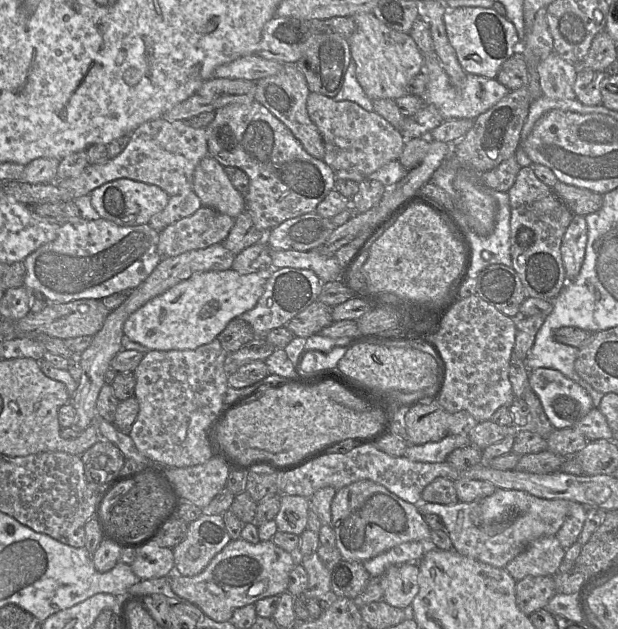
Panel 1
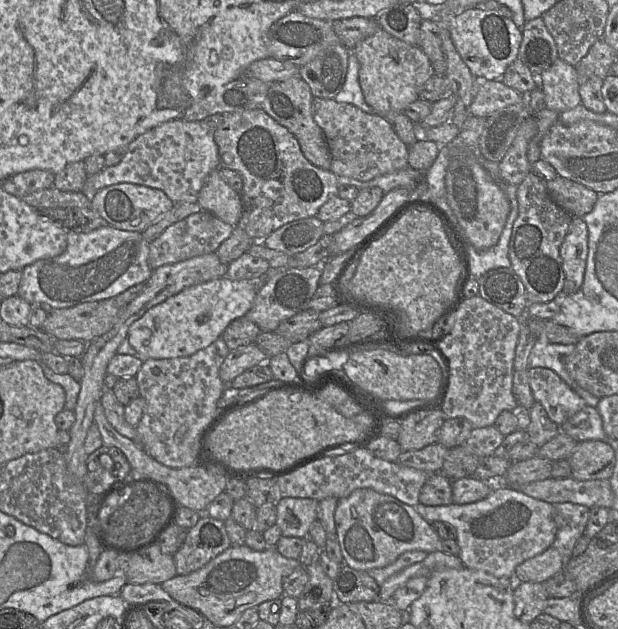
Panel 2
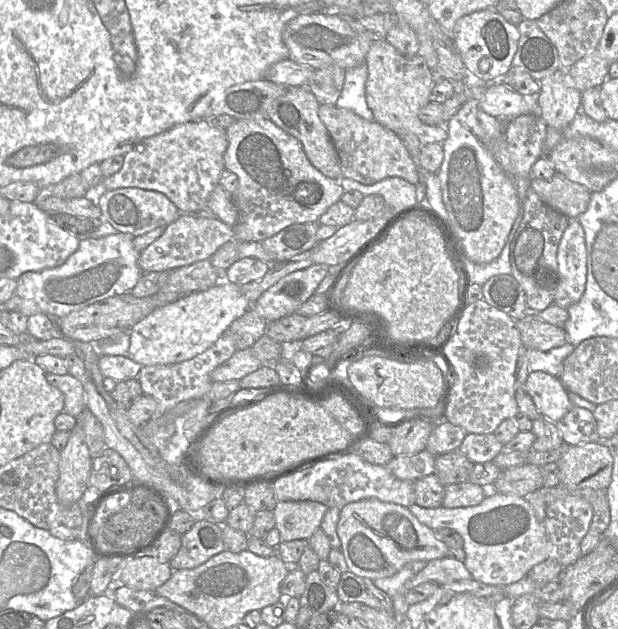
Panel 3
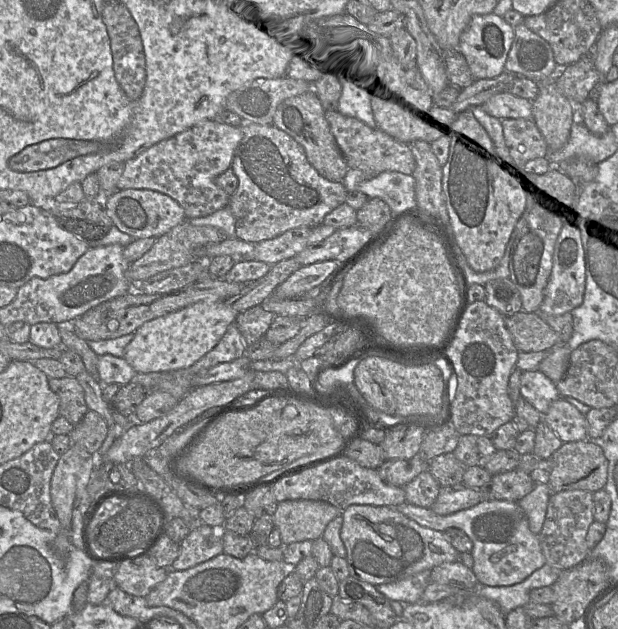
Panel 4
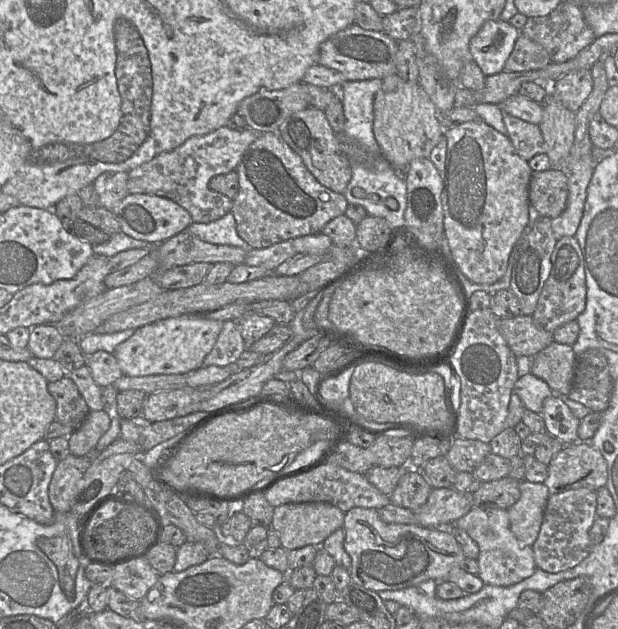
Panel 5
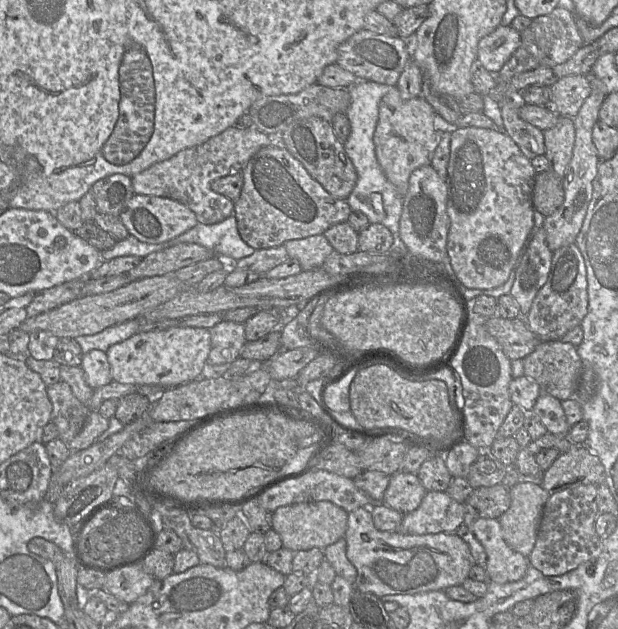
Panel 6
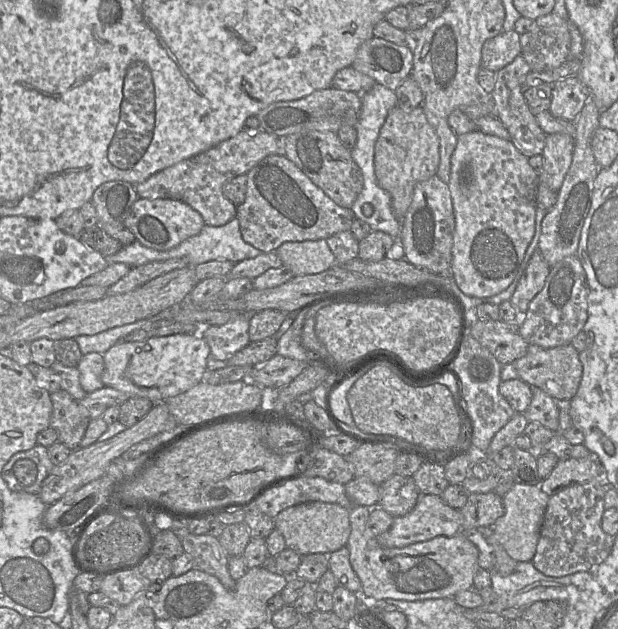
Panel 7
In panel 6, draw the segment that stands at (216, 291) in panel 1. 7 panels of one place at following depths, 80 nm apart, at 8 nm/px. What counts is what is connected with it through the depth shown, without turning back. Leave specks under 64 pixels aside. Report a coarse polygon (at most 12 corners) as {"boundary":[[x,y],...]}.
{"boundary":[[209,329],[137,332],[105,353],[113,381],[201,377]]}

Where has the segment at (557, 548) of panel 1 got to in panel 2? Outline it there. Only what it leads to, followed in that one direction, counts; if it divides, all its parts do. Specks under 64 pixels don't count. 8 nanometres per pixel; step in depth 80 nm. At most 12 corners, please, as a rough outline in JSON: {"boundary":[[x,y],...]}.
{"boundary":[[551,546],[518,565],[514,578],[545,583],[566,561]]}

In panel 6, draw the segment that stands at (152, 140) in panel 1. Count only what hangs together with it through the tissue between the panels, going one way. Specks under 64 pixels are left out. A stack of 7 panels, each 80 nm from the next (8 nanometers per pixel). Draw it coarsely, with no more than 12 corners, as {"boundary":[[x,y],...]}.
{"boundary":[[229,127],[131,177],[135,194],[168,197],[211,225],[234,202],[211,189],[279,143]]}

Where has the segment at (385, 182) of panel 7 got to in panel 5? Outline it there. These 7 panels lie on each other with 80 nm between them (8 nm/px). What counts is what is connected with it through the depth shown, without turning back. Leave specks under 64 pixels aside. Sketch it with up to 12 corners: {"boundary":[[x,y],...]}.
{"boundary":[[382,79],[373,102],[381,155],[405,172],[445,129],[419,82]]}

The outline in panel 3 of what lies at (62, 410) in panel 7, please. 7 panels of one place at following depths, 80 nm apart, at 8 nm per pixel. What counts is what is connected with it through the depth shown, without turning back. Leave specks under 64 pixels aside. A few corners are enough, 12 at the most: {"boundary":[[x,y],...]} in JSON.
{"boundary":[[46,373],[64,394],[63,412],[78,418],[86,409],[83,384],[70,374]]}

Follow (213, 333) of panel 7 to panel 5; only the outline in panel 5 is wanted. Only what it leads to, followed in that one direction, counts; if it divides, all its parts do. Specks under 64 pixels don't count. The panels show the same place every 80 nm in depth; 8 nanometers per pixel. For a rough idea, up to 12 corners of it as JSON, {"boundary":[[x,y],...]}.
{"boundary":[[237,321],[222,330],[202,367],[236,363],[245,350]]}

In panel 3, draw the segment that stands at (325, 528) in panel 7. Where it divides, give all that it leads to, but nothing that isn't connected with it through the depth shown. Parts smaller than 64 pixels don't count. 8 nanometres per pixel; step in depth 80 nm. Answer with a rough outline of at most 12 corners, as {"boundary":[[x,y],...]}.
{"boundary":[[278,501],[281,541],[309,540],[328,508],[314,501]]}

